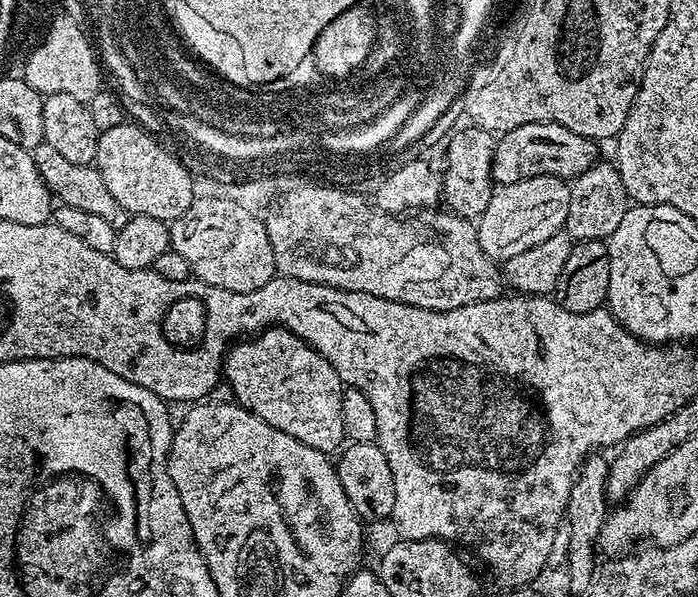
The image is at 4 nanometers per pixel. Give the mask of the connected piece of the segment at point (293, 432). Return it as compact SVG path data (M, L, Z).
M273 326L255 338L233 343L227 349L222 372L232 383L237 396L233 397L262 422L325 454L335 453L345 443L339 371L294 333Z

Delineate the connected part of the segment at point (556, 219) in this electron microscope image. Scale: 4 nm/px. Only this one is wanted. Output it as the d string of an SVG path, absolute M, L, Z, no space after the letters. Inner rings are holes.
M536 176L507 185L497 196L488 201L488 233L482 236L485 253L497 252L500 258L522 254L538 242L546 242L561 231L568 209L568 184L556 176Z

